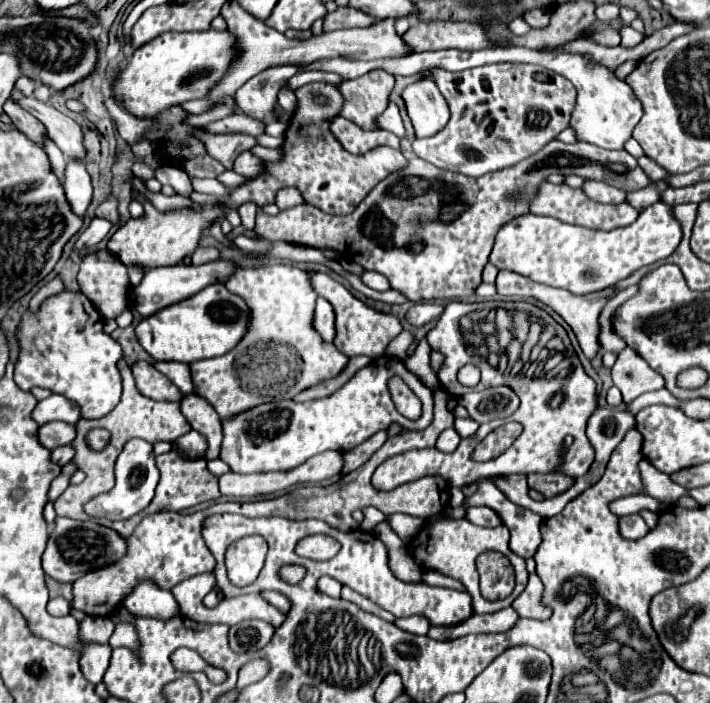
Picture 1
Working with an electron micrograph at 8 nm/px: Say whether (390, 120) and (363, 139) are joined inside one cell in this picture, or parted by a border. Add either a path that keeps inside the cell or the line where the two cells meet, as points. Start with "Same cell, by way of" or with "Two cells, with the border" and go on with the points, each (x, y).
Two cells, with the border (376, 129), (385, 129), (389, 132), (393, 132), (393, 134), (396, 134), (400, 139)

